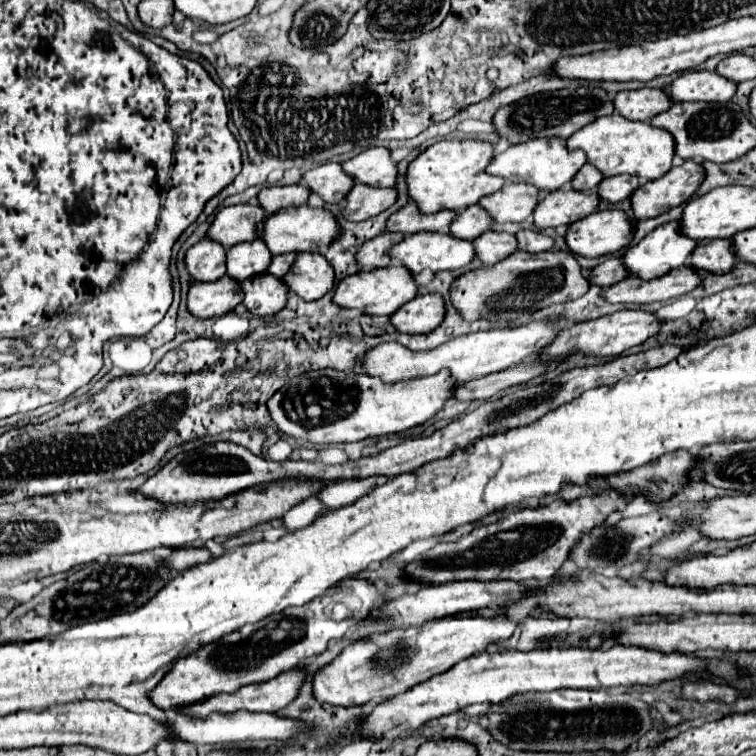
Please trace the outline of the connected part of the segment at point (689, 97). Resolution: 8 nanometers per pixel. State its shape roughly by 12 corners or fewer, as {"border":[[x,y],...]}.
{"border":[[708,70],[682,72],[664,92],[678,102],[726,102],[736,84]]}

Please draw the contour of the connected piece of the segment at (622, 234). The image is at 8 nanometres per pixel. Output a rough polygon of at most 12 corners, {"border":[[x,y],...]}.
{"border":[[600,210],[568,226],[576,256],[598,258],[630,244],[634,222]]}

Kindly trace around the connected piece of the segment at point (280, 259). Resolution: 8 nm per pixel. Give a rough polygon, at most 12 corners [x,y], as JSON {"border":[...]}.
{"border":[[296,254],[274,256],[268,274],[282,278]]}

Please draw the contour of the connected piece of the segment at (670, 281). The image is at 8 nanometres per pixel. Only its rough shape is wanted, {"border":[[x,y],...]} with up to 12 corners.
{"border":[[690,266],[602,290],[610,304],[666,302],[700,284]]}

